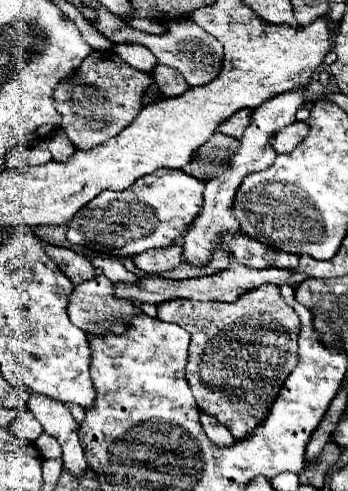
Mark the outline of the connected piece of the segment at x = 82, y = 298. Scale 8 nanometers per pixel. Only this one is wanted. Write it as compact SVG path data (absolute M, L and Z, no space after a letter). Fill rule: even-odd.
M97 275L81 285L77 285L69 297L69 319L81 331L89 335L105 335L105 333L125 333L131 321L141 313L135 303L127 303L127 299L117 299L113 291L113 281L105 275Z

